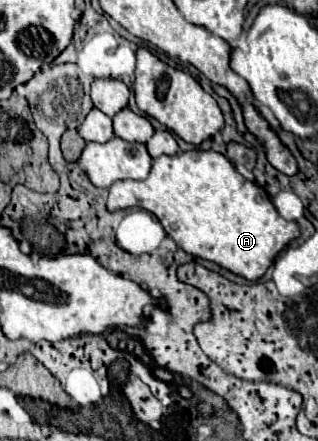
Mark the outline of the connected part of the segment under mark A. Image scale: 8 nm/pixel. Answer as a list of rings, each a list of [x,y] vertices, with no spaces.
[[[184,151],[174,155],[162,155],[152,161],[150,175],[142,181],[124,179],[116,181],[110,187],[110,195],[106,201],[108,211],[120,211],[128,205],[138,205],[158,217],[168,237],[174,239],[178,247],[182,247],[186,253],[212,261],[234,275],[240,275],[248,281],[258,281],[268,271],[268,267],[274,263],[276,255],[288,247],[288,243],[296,237],[300,237],[300,227],[294,221],[286,221],[278,215],[274,203],[270,201],[268,193],[258,187],[256,183],[244,179],[234,165],[216,151]]]

